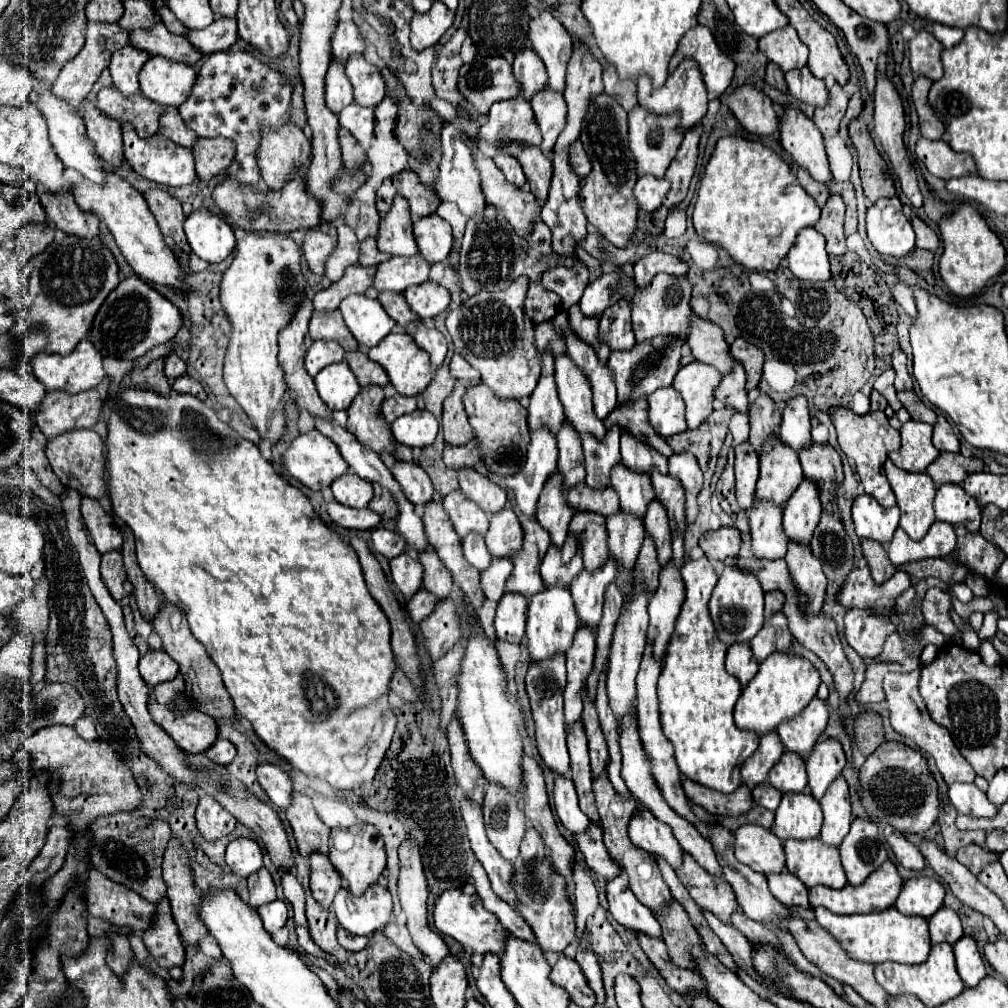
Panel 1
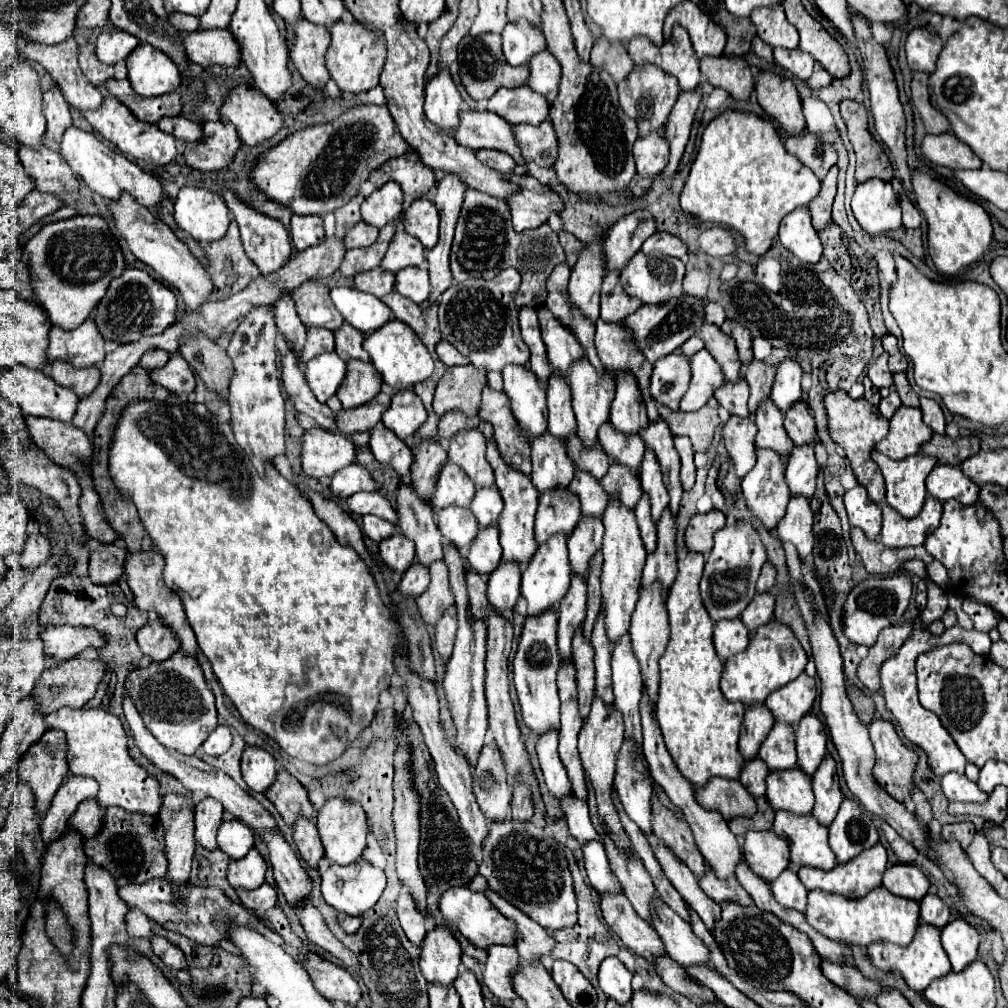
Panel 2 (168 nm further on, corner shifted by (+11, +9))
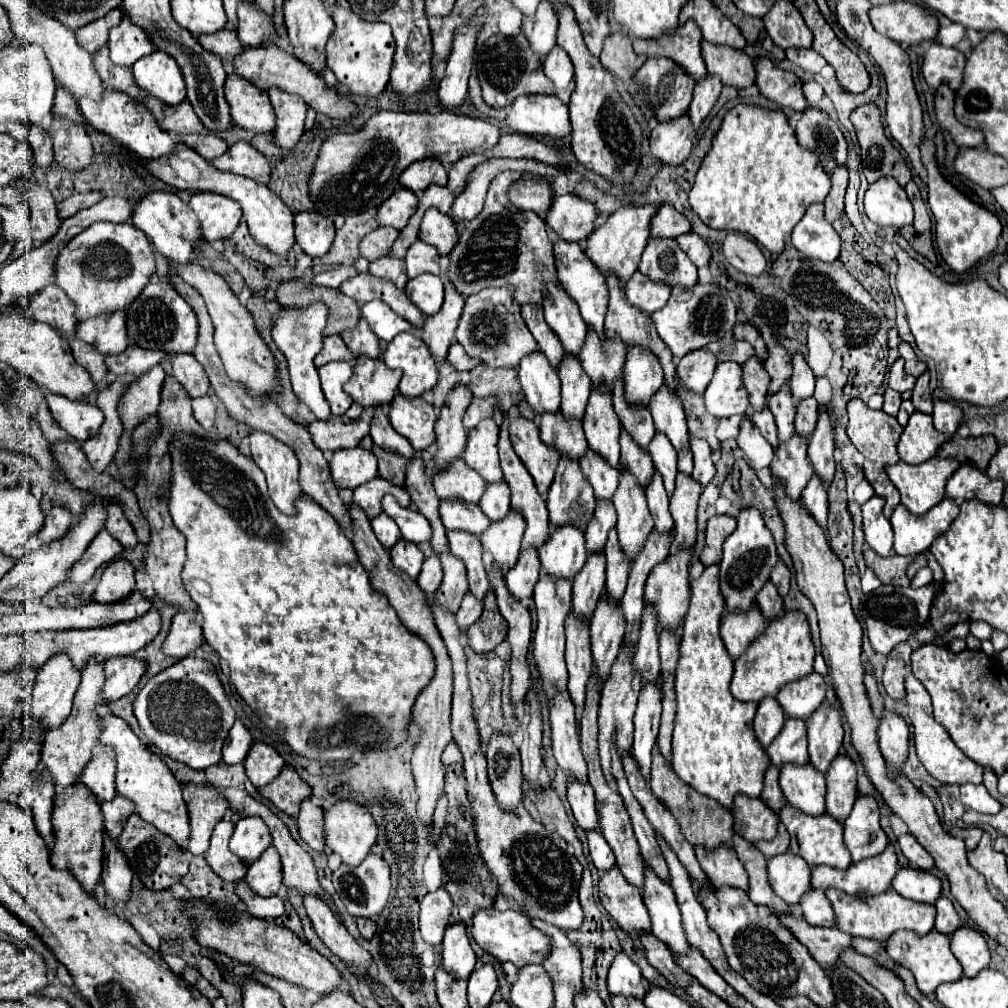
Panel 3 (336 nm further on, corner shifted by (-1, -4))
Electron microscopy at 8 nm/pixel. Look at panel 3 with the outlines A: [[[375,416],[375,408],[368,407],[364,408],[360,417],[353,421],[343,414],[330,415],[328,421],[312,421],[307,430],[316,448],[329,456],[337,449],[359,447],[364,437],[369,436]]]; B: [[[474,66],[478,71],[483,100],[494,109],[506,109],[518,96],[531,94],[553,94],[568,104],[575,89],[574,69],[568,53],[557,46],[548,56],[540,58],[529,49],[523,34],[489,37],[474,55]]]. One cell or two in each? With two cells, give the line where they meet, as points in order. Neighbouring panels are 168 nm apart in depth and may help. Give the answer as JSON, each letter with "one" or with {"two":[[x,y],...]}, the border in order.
{"A":"one","B":{"two":[[543,58],[543,74],[551,82],[553,93]]}}

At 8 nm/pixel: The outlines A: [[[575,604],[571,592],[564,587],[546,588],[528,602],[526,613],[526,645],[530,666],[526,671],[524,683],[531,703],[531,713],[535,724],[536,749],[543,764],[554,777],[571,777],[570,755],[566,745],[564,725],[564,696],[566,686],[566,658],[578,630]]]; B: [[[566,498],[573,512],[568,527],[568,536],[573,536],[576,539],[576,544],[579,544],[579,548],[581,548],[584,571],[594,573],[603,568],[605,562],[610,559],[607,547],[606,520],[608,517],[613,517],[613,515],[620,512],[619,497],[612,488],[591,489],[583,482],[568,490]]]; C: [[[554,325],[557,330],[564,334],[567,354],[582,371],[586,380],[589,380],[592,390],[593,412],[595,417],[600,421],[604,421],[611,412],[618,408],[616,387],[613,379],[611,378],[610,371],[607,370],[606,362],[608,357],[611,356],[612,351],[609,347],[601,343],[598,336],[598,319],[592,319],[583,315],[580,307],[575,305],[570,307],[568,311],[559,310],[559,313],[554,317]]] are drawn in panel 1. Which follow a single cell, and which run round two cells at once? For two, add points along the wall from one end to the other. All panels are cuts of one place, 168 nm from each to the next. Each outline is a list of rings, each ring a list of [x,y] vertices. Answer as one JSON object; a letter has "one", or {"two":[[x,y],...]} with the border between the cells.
{"A":{"two":[[563,656],[560,653],[530,664]]},"B":{"two":[[573,513],[580,511],[597,512],[606,519]]},"C":{"two":[[567,312],[567,323],[570,330],[594,351],[596,358],[601,363],[605,364]]}}

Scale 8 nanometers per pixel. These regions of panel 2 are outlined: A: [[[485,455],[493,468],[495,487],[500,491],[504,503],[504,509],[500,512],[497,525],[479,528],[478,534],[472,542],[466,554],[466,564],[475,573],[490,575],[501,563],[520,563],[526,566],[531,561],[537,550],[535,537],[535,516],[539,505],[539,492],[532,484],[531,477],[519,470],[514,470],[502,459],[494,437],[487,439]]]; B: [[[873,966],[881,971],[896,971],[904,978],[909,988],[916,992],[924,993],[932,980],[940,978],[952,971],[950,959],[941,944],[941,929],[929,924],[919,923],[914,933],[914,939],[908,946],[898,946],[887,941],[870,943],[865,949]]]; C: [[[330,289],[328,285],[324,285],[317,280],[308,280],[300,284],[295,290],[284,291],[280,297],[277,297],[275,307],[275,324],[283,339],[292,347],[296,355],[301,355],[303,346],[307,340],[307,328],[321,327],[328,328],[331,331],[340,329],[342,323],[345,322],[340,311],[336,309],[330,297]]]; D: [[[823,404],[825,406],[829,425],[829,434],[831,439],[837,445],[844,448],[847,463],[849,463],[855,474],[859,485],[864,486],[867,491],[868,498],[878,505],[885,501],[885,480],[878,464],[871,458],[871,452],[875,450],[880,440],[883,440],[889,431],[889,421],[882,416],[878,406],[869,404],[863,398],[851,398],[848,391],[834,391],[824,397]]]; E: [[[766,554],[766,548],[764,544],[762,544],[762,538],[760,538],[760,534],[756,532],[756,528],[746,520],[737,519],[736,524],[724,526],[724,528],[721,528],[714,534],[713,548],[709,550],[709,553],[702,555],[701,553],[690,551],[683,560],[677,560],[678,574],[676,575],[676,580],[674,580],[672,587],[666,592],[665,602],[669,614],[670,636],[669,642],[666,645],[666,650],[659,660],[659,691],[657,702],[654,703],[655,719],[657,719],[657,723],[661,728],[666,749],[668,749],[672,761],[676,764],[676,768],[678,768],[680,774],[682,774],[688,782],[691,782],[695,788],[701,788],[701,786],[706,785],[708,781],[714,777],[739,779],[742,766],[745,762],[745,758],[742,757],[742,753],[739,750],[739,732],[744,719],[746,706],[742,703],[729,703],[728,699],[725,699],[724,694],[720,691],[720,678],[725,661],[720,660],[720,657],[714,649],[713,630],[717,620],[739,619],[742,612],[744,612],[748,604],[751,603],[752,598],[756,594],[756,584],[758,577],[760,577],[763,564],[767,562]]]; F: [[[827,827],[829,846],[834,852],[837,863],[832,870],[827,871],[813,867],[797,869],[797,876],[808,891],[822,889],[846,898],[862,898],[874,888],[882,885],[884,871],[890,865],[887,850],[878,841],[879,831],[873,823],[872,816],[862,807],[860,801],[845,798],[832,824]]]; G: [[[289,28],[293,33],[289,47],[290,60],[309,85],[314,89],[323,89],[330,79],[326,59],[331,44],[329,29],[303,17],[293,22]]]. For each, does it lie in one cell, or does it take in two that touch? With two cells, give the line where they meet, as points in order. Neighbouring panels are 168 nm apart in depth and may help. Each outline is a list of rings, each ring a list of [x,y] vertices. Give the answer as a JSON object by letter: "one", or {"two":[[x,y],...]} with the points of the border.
{"A":{"two":[[497,525],[496,527],[499,531],[498,540],[502,550],[501,562]]},"B":"one","C":{"two":[[290,292],[295,312],[306,328]]},"D":"one","E":{"two":[[706,555],[698,588],[703,606],[714,623]]},"F":{"two":[[878,842],[846,862],[837,863]]},"G":"one"}

